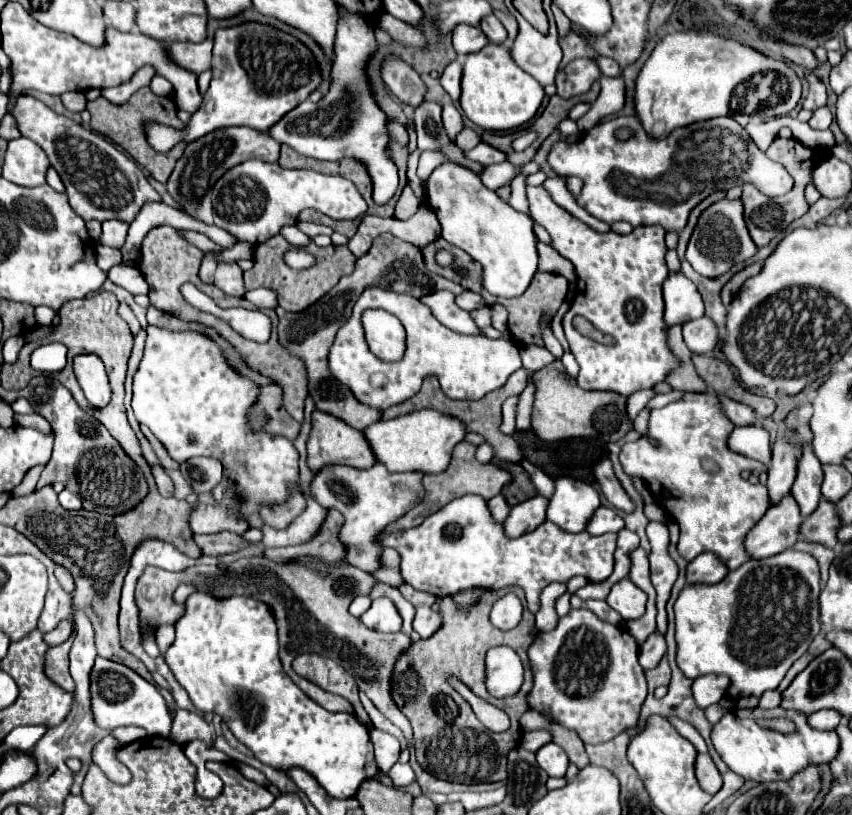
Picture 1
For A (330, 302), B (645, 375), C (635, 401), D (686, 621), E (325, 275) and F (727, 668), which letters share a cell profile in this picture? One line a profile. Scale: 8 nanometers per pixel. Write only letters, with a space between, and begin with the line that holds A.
A
B
C
D F
E

